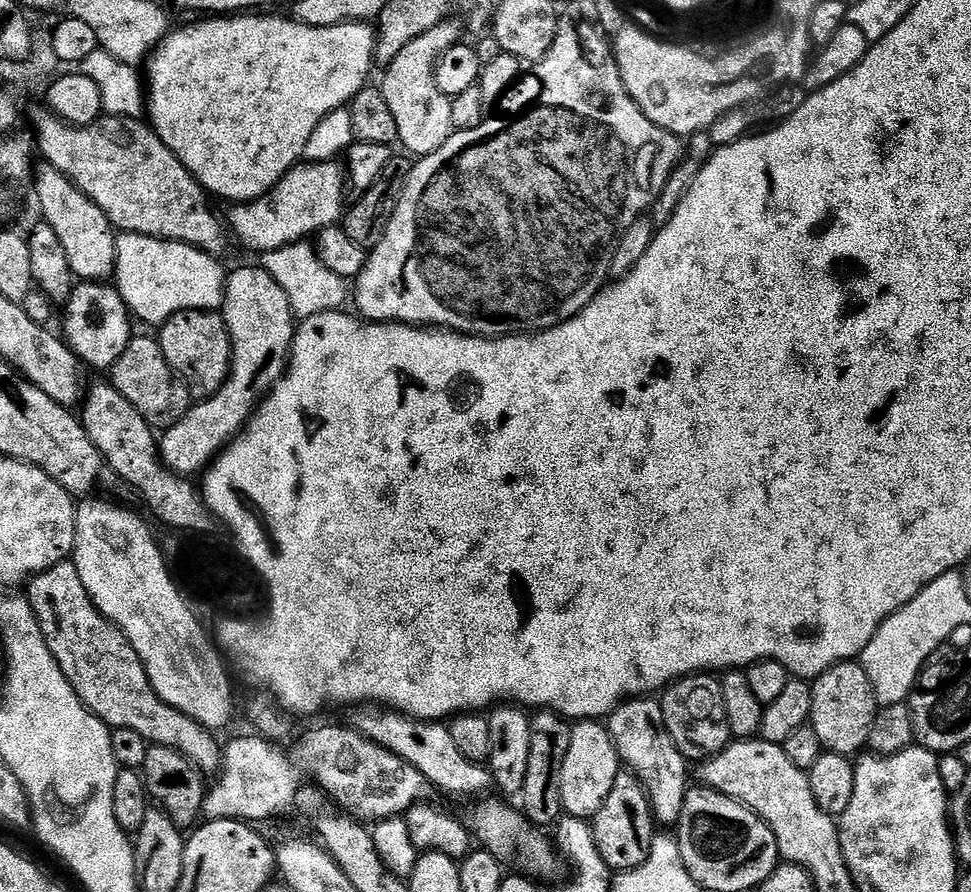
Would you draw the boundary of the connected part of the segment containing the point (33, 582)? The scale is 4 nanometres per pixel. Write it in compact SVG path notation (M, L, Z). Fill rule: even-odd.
M71 562L56 564L46 572L31 577L26 584L26 595L34 610L34 618L38 618L38 626L42 626L42 638L46 638L46 646L50 646L50 654L62 666L62 674L74 686L78 698L95 716L103 720L109 729L136 731L149 745L162 748L173 748L192 763L192 767L201 773L215 773L222 759L222 748L209 729L198 722L164 704L154 694L148 681L146 670L138 658L138 654L128 645L128 639L112 621L104 617L94 606L86 586L82 586L82 578L78 578L76 565Z

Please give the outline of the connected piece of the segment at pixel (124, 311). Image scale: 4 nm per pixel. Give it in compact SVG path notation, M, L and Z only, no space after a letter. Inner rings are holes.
M108 282L77 283L63 308L64 332L62 331L62 336L71 348L73 356L77 361L84 363L85 360L92 368L111 369L126 350L128 341L134 336L130 309L120 296L118 289Z

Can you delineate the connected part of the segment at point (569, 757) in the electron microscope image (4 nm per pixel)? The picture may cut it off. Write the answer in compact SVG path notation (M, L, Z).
M581 720L571 725L568 744L558 760L556 786L560 794L560 807L569 816L591 818L602 806L614 778L622 770L622 761L612 744L607 727L596 720Z

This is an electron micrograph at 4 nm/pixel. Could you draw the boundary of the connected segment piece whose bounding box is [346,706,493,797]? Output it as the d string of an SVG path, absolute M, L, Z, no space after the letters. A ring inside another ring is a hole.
M356 706L351 709L352 712L348 716L348 720L346 720L347 727L351 728L353 732L361 732L363 736L366 737L367 740L373 740L375 744L378 746L382 746L386 750L390 750L394 754L398 754L398 758L402 758L406 762L410 762L410 766L414 766L414 770L418 770L418 774L422 774L426 779L428 779L428 783L432 785L433 789L439 790L440 788L444 792L449 792L452 796L476 796L479 797L481 794L479 792L484 792L487 788L491 789L493 787L492 783L492 773L488 771L487 767L483 763L477 762L475 760L468 760L462 754L462 750L458 750L458 746L454 746L454 738L450 738L450 730L447 726L440 722L433 722L431 720L414 720L410 716L402 716L398 712L394 712L391 710L385 710L380 706Z

